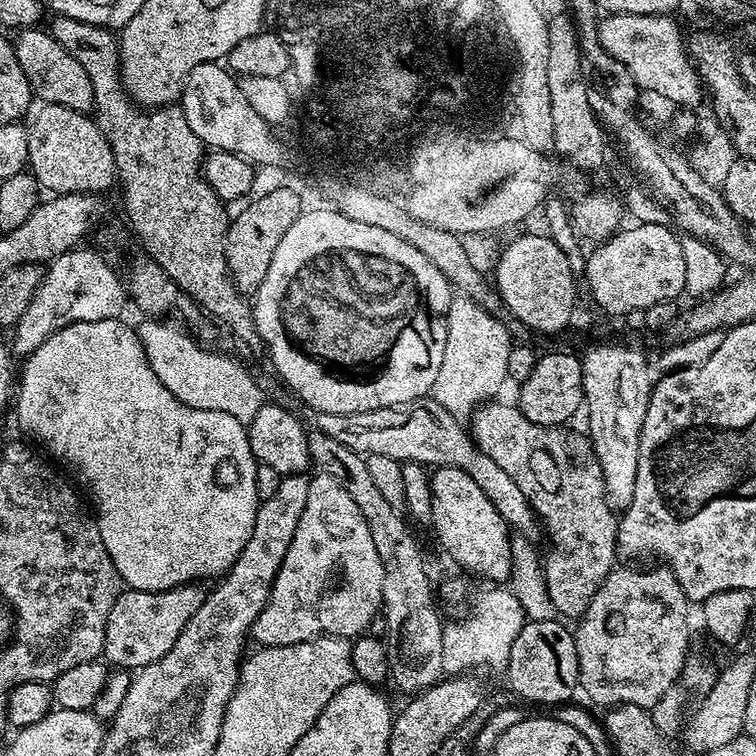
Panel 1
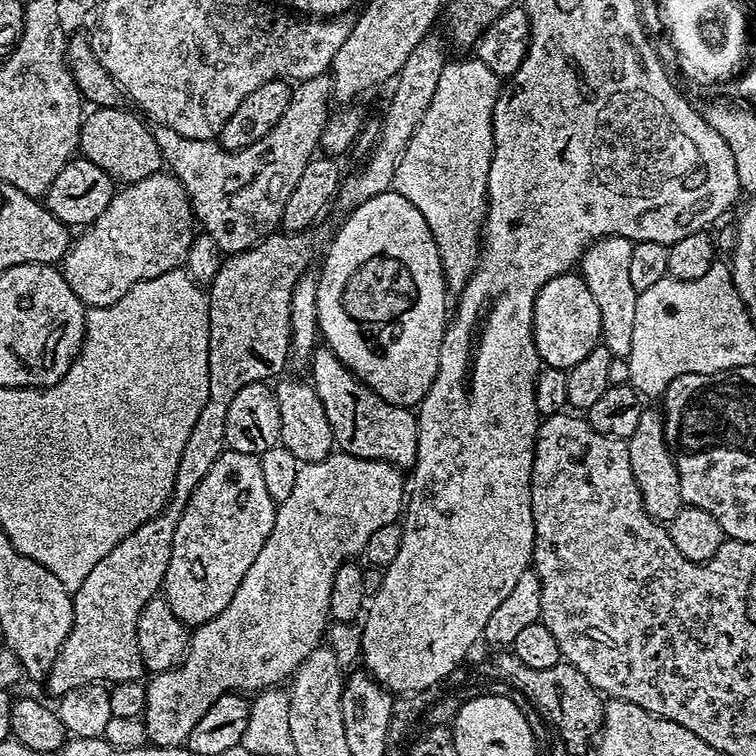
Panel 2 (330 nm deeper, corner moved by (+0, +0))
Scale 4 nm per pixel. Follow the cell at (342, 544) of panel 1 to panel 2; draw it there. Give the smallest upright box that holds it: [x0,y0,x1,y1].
[142,451,406,748]

